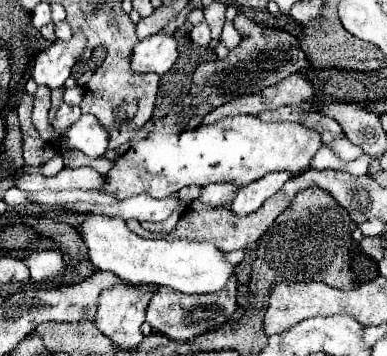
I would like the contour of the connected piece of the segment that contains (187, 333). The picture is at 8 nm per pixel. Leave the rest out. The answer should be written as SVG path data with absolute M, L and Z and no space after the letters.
M230 278L226 288L214 294L182 294L174 292L172 288L160 286L146 310L146 322L152 326L152 330L162 332L170 338L190 340L228 322L234 310L236 310L236 278Z

